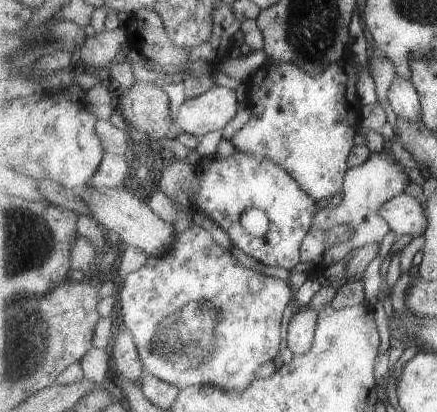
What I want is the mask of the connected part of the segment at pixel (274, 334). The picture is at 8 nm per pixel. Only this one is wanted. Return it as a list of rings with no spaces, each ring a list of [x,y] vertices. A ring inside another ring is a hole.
[[[192,225],[185,231],[177,232],[175,245],[165,255],[148,257],[146,264],[140,270],[121,278],[118,299],[123,326],[130,329],[148,374],[175,384],[181,390],[194,385],[214,385],[221,389],[228,389],[233,393],[241,393],[256,379],[254,378],[254,374],[256,374],[256,370],[262,364],[266,364],[270,360],[274,361],[274,358],[279,356],[280,350],[282,350],[282,342],[284,342],[282,340],[284,310],[286,310],[288,304],[294,302],[295,293],[296,289],[292,287],[289,281],[283,281],[279,278],[259,273],[247,266],[242,266],[232,252],[225,249],[219,242],[216,242],[216,239],[212,236],[212,232],[208,228],[200,225]]]

